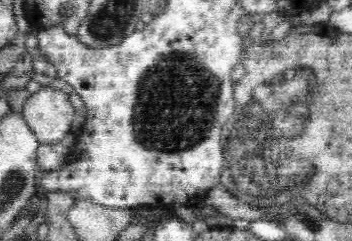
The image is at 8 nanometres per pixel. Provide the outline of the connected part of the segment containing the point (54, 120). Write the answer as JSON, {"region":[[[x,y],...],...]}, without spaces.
{"region":[[[42,87],[42,91],[25,101],[22,117],[36,134],[39,144],[56,145],[70,132],[74,109],[66,93]]]}

